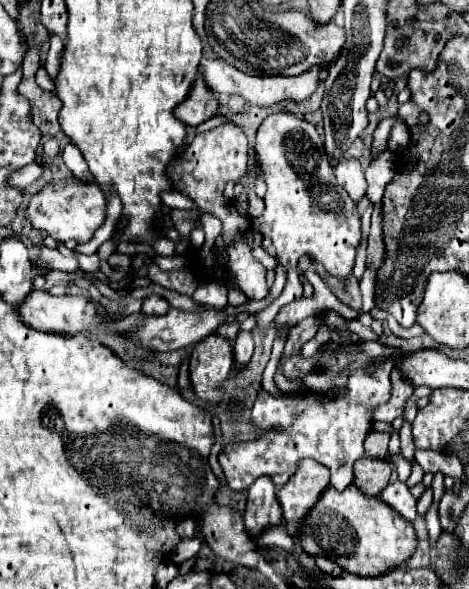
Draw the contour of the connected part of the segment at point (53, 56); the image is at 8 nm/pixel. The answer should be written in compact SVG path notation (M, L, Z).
M56 34L50 36L50 44L52 46L50 46L50 52L48 52L44 68L55 82L60 68L60 52L64 50L64 44L62 44L62 38L56 36Z

